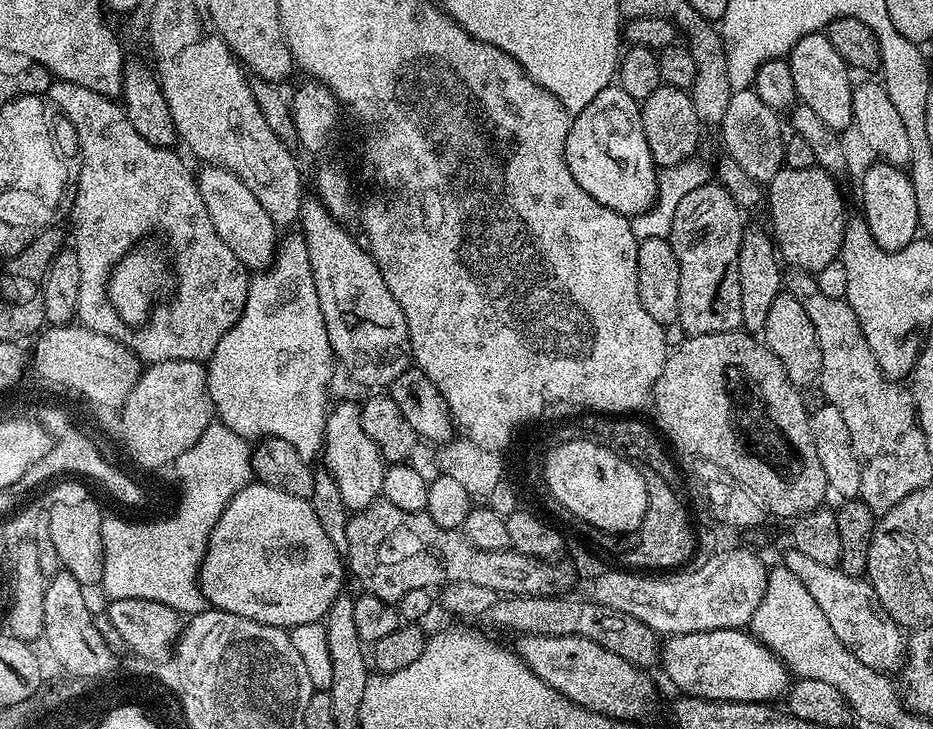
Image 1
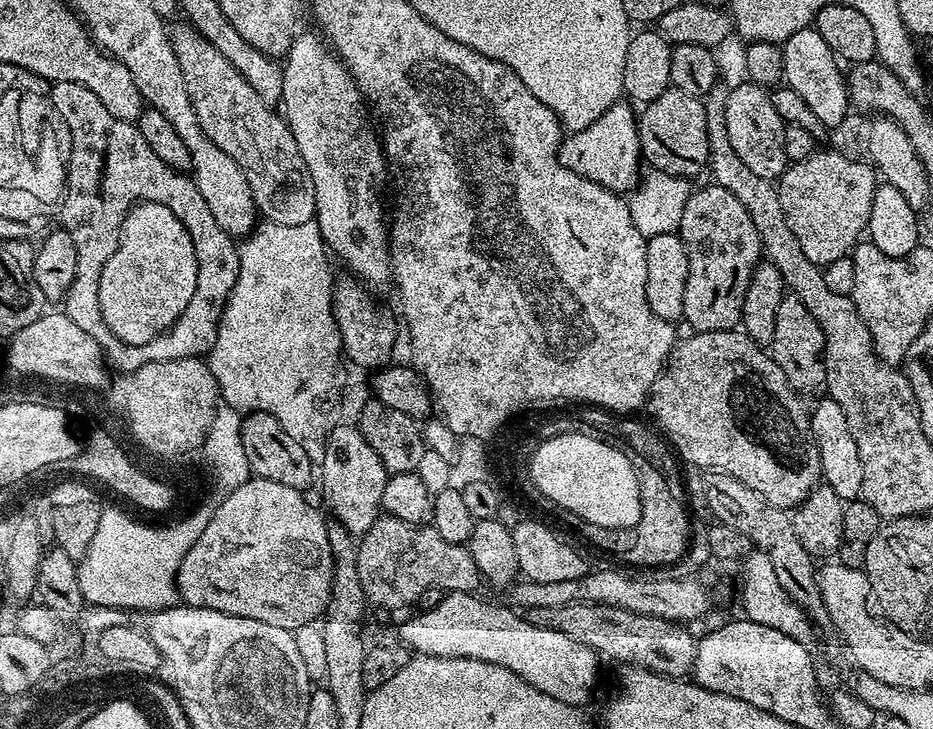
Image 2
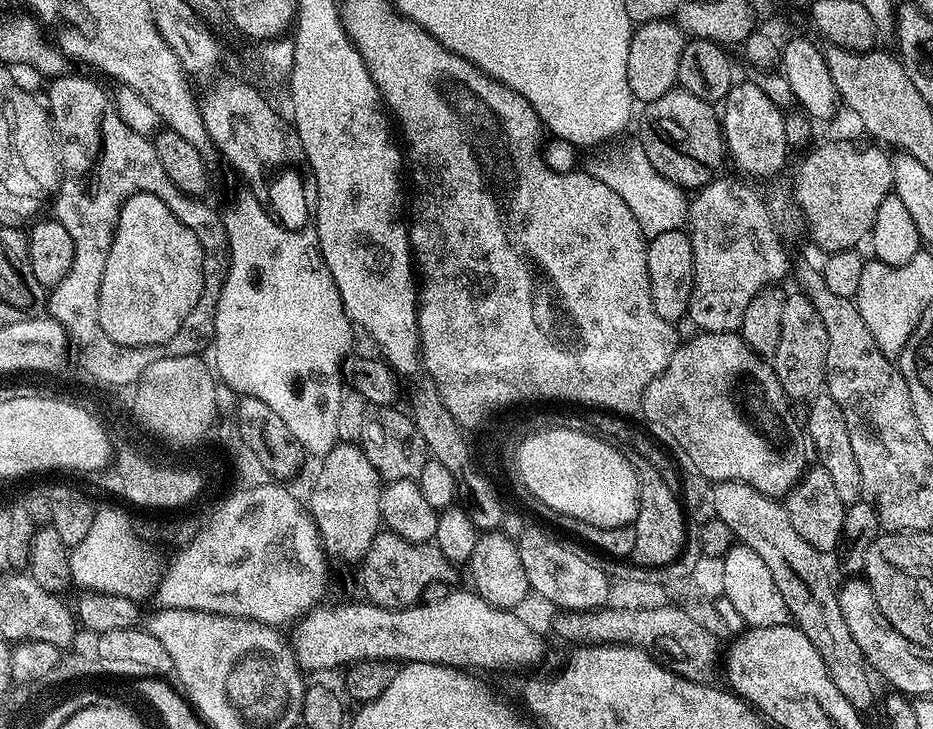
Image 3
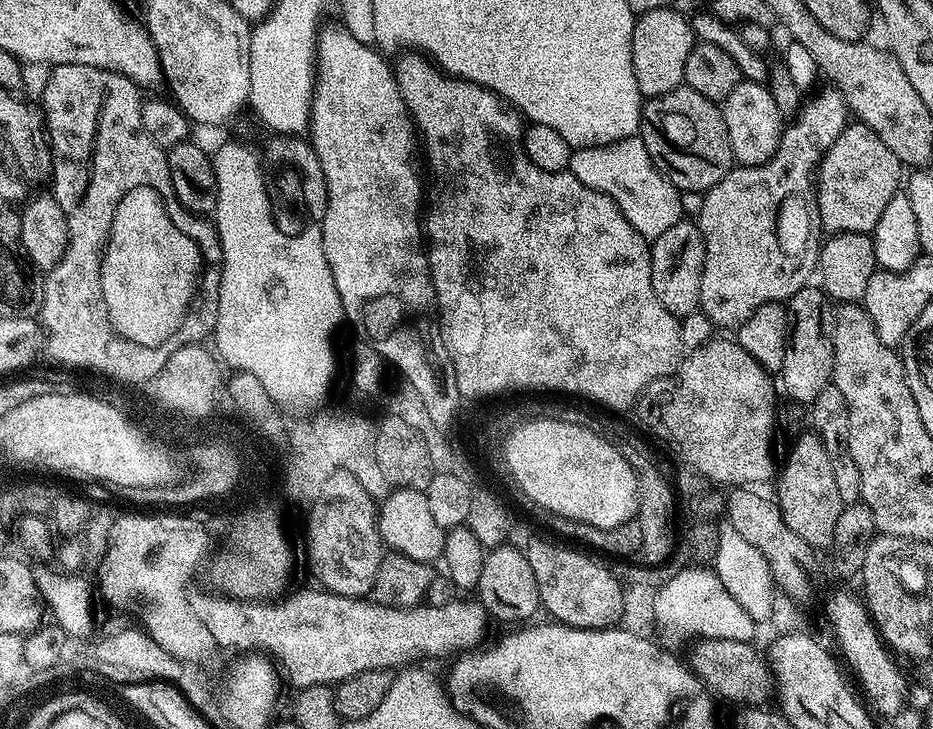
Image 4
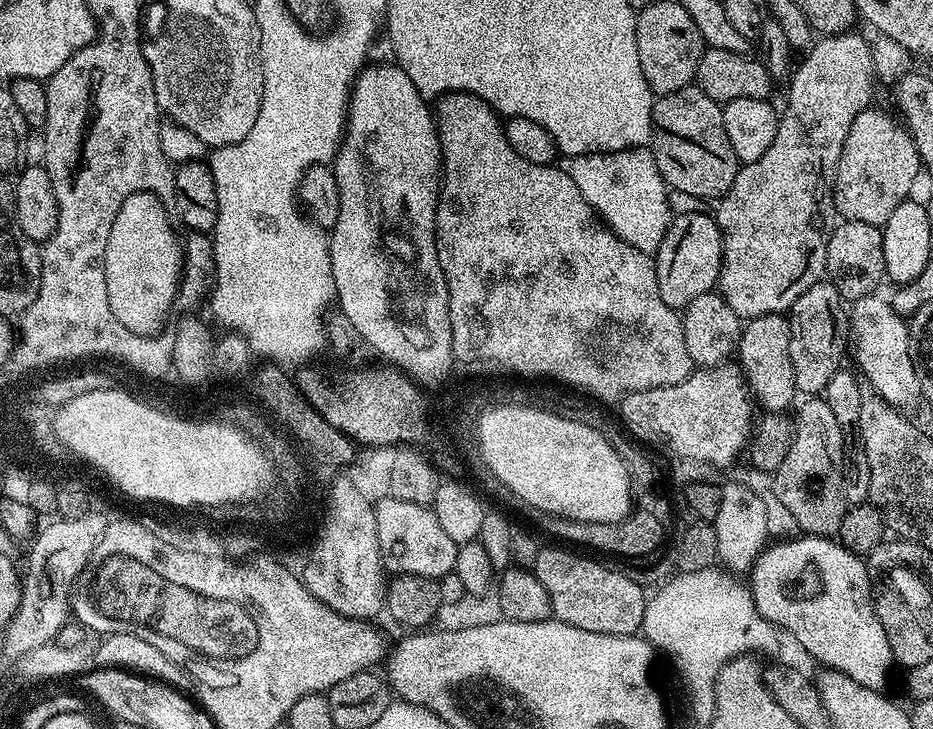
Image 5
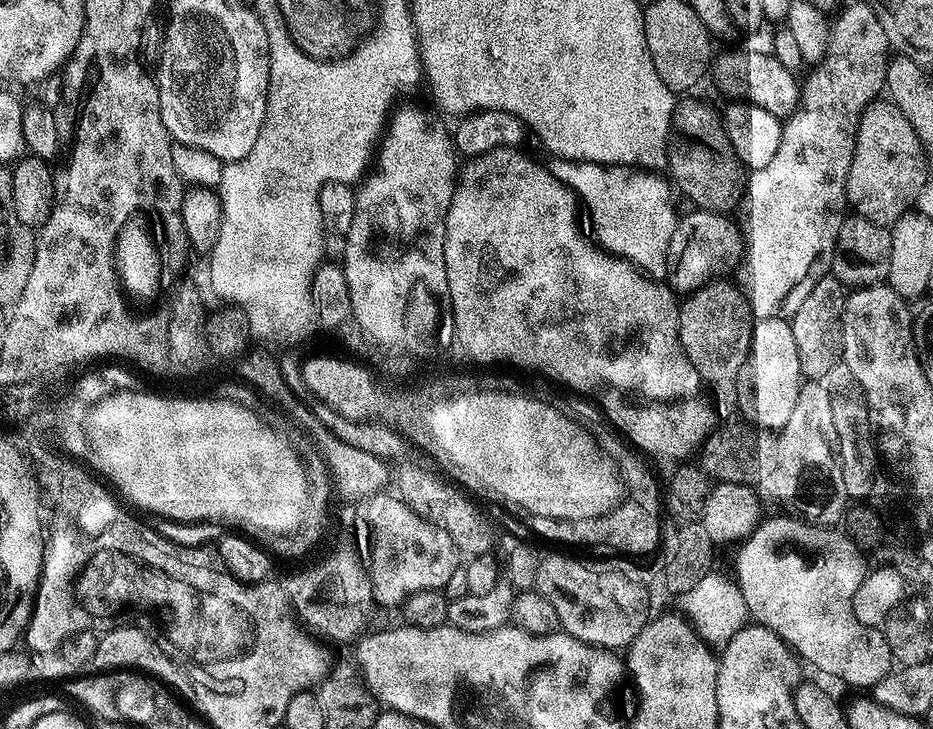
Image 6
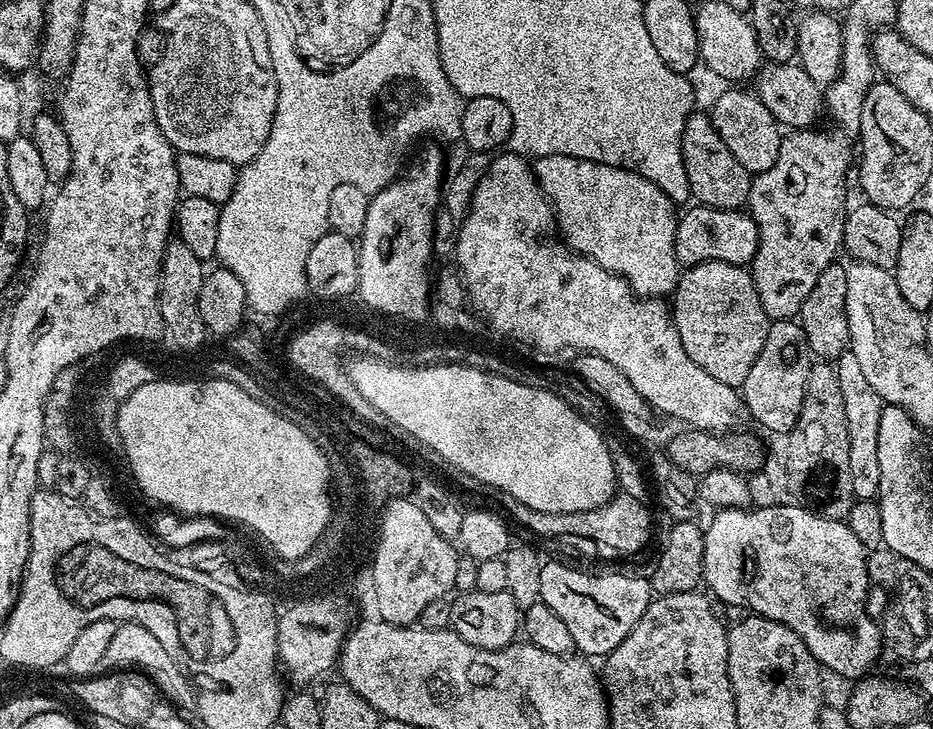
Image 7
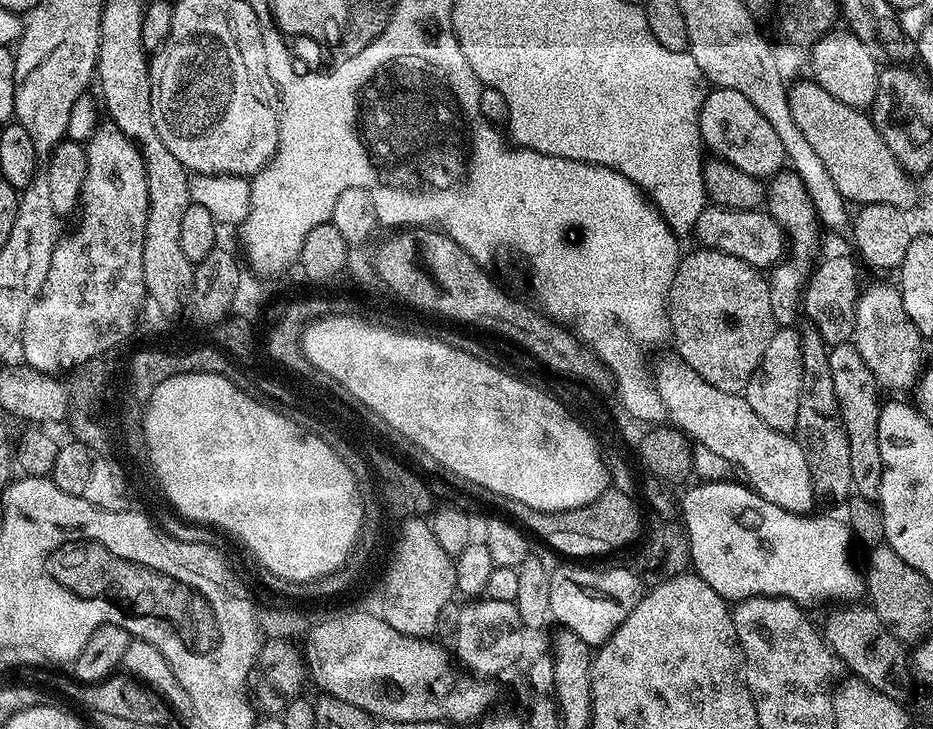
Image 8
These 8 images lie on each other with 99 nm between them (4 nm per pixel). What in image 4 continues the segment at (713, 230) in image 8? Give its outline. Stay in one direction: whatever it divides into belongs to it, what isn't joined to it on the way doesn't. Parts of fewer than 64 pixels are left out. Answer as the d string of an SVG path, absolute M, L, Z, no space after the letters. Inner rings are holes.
M681 218L666 234L651 241L652 250L652 281L654 294L658 294L658 302L670 310L670 314L677 318L689 316L691 312L700 308L700 291L704 259L707 248L704 245L704 235L700 233L700 225L695 219Z

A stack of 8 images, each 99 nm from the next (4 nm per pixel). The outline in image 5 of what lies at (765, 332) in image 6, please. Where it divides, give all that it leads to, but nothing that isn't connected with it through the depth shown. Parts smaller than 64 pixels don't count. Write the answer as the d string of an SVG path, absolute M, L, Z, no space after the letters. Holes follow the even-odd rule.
M775 312L751 317L740 334L738 363L759 407L761 404L765 413L788 412L791 409L792 399L797 399L798 393L794 366L790 362L790 320L787 315Z

